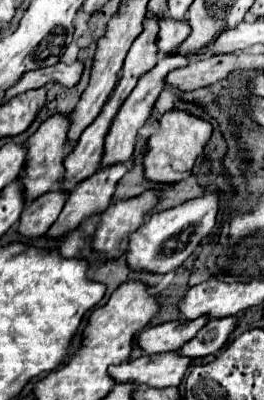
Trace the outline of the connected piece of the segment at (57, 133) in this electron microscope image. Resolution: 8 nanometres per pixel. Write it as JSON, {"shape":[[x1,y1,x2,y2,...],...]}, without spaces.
{"shape":[[57,113,57,115,51,115,49,119,45,119,39,125,39,129,27,139,27,147,29,147,29,151,27,151,27,165,25,165,25,169,19,175,19,181,25,187,25,199,27,201,33,201,39,195,43,195,43,193,53,191,55,187,59,187,59,181,65,175,63,161,75,149,75,145,67,137,69,125,71,125,69,115,59,115]]}

